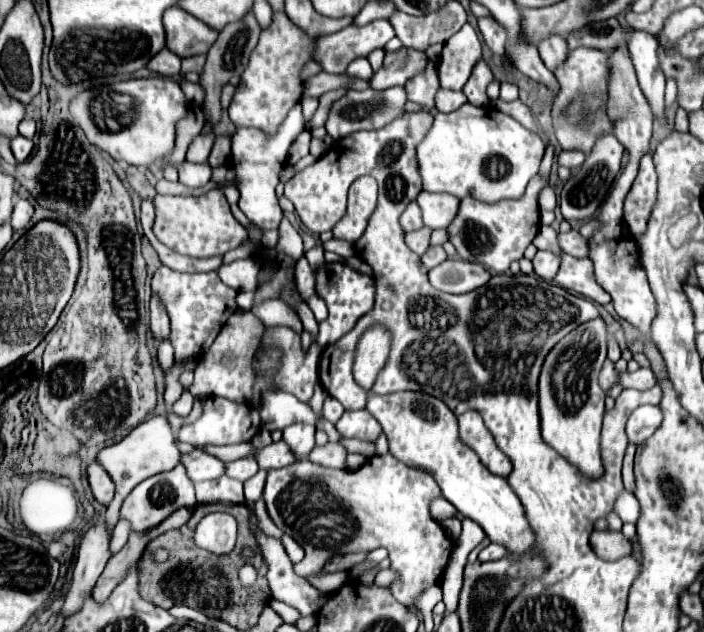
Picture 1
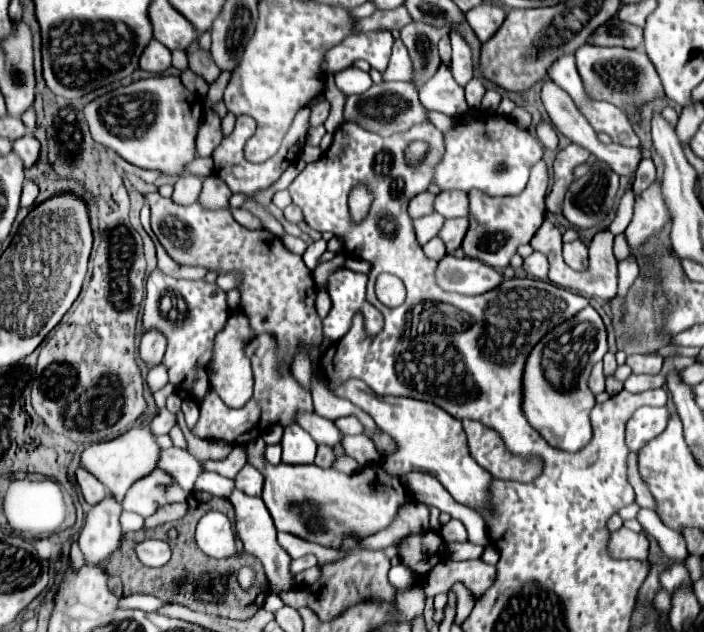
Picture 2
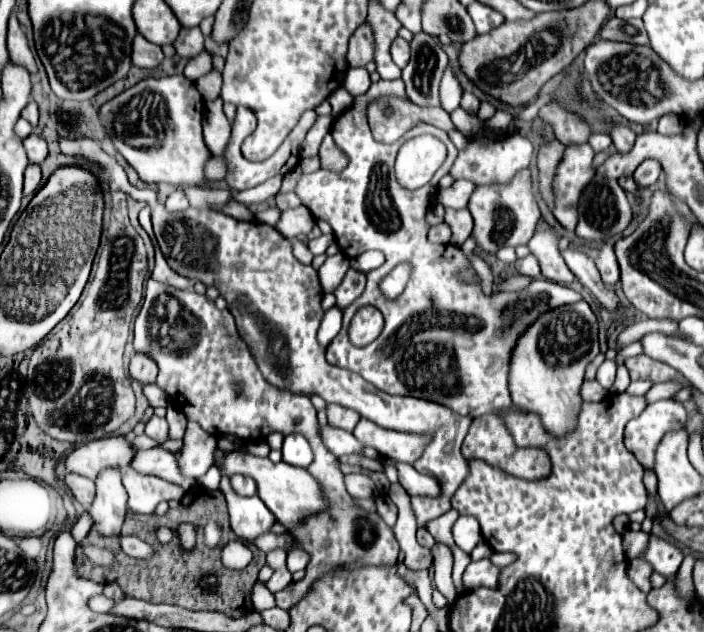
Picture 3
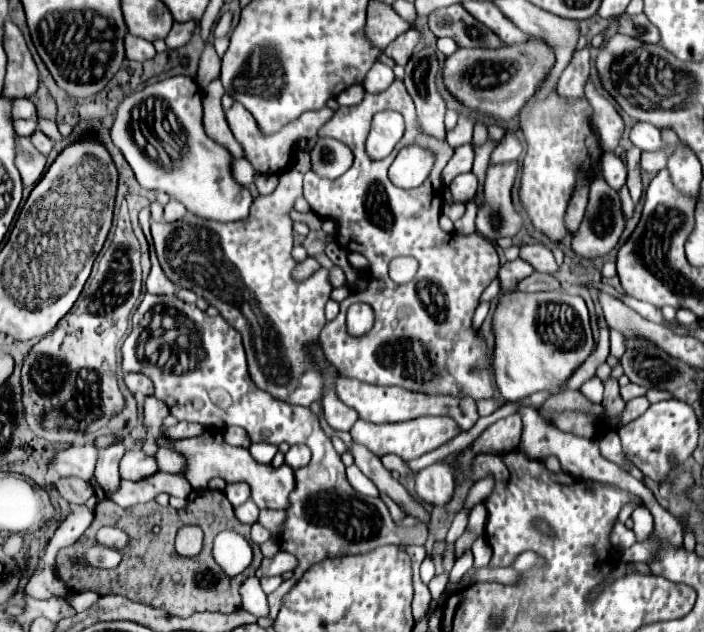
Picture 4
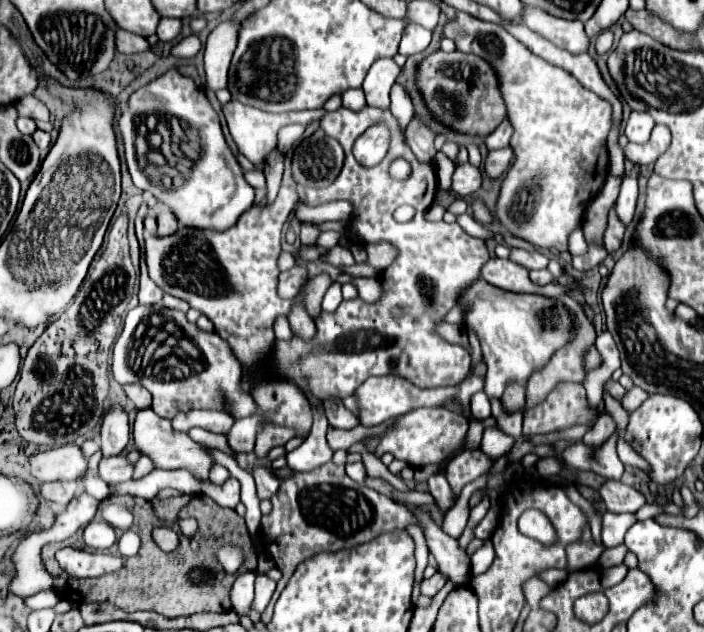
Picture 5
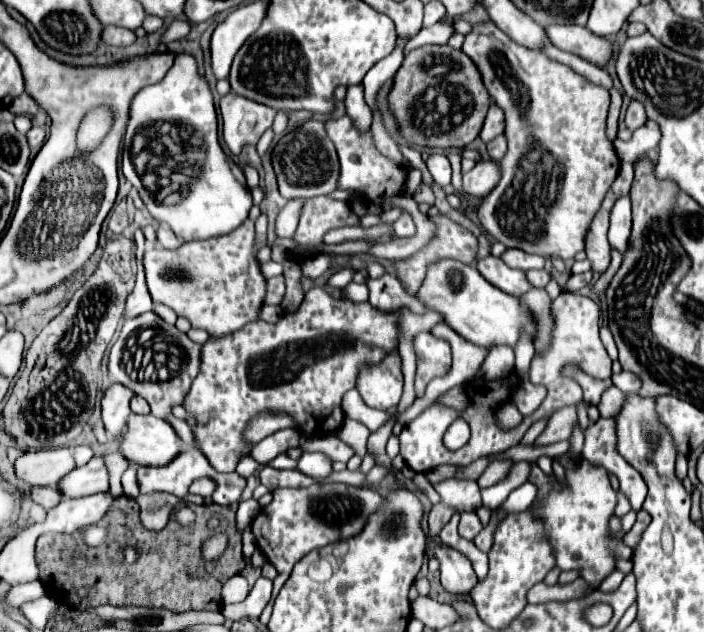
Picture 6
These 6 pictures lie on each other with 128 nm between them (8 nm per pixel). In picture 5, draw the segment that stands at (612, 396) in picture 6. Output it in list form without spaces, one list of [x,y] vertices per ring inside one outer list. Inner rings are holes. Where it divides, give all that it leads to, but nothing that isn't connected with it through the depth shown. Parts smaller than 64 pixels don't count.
[[[632,388],[628,394],[624,394],[624,398],[620,400],[622,402],[622,406],[624,406],[624,410],[628,410],[628,412],[632,412],[632,410],[636,410],[644,400],[648,398],[648,394],[644,394],[644,390],[640,390],[640,388]]]

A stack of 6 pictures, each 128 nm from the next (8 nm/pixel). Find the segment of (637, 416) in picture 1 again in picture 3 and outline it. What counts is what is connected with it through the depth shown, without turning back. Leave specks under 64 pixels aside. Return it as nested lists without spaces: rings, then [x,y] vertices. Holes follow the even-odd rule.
[[[658,400],[626,424],[624,444],[644,468],[652,470],[660,440],[668,432],[682,428],[686,428],[686,408],[676,400]]]

